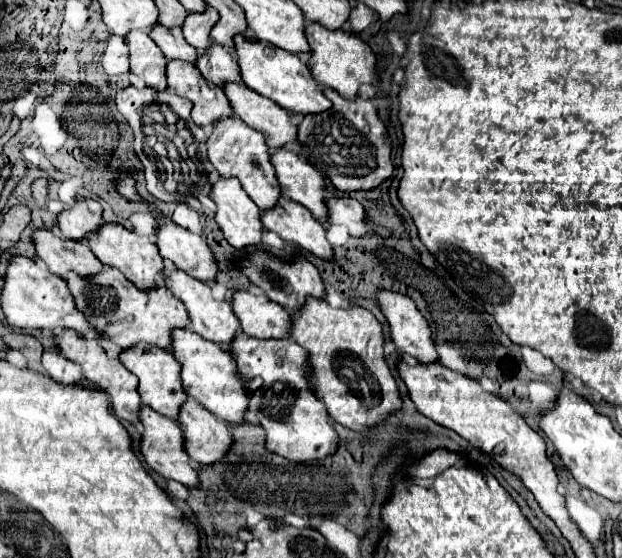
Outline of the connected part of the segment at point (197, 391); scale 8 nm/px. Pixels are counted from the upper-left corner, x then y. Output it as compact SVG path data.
M175 329L171 333L173 343L171 343L171 353L177 357L181 365L181 381L183 389L187 395L197 399L205 409L209 409L215 417L229 421L229 423L241 423L243 413L249 403L249 393L261 387L261 379L253 379L251 383L245 383L237 379L235 375L235 361L229 351L223 351L217 343L211 343L191 329Z

